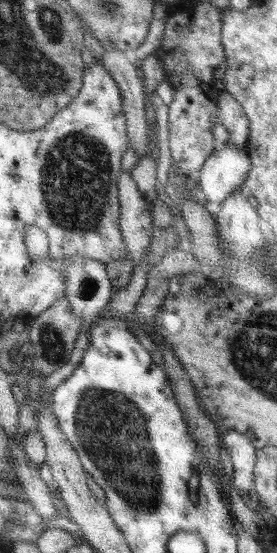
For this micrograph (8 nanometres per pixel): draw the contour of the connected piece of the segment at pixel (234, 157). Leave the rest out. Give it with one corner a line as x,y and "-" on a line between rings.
218,146
196,174
200,191
211,207
220,206
225,198
242,186
250,168
251,161
245,147

